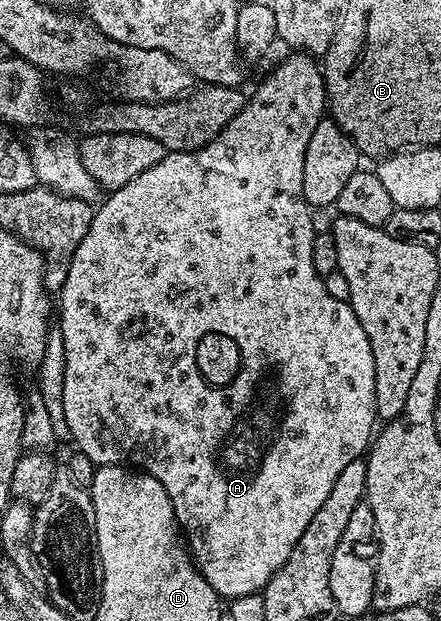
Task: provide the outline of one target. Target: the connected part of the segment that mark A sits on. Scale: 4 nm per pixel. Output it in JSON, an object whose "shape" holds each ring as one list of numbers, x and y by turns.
{"shape":[[290,54,290,57,254,93,252,91,249,93,246,105,240,110,240,114,236,114,236,118,232,118,232,122,228,122,228,126,224,126,224,130,220,130,220,134,215,140,208,142,203,148,197,148,191,152,167,152,164,158,160,158,160,162,156,162,156,166,152,166,152,170,144,170,144,174,132,178,132,182,109,193,105,197,107,200,103,199,97,205,92,218,92,226,88,226,88,234,84,234,80,246,76,246,76,254,72,254,72,262,68,266,68,278,64,278,64,286,56,300,56,324,62,329,64,350,66,351,64,417,68,422,69,430,71,430,73,447,77,451,83,452,88,458,92,458,92,462,96,466,104,464,133,466,135,469,147,472,152,478,156,478,160,482,160,486,164,486,164,490,168,490,168,498,172,498,172,506,178,519,179,529,184,533,185,543,188,545,188,551,194,563,198,565,198,571,206,579,208,586,212,586,212,590,222,598,247,596,253,592,261,593,265,589,267,582,280,570,280,566,284,566,284,562,288,562,296,542,300,542,304,530,308,530,308,522,312,522,312,518,316,518,316,510,320,510,320,506,324,506,324,501,328,499,328,494,332,494,332,486,336,486,336,478,340,478,344,466,348,466,348,462,367,455,372,437,376,432,376,427,374,428,374,424,376,425,378,420,376,366,372,362,372,346,368,342,368,334,364,334,364,326,360,326,349,303,332,298,332,294,328,294,325,279,316,274,310,261,313,226,310,217,311,207,304,198,304,154,308,150,308,138,312,138,312,130,316,130,316,126,324,119,327,108,326,82,319,61,315,57,305,54]]}

